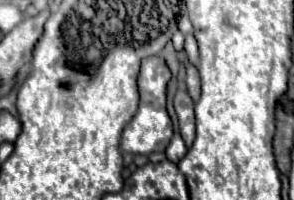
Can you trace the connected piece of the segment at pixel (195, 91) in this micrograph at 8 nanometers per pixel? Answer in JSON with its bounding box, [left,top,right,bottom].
[186,64,200,100]

